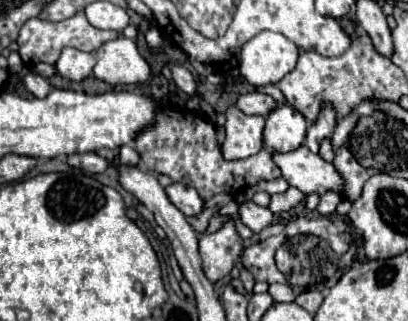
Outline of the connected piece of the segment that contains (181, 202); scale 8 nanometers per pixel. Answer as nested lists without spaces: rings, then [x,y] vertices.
[[[170,184],[166,188],[170,202],[184,214],[184,216],[198,216],[204,210],[204,200],[192,186],[186,184]]]

